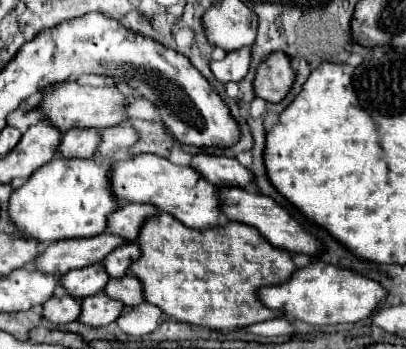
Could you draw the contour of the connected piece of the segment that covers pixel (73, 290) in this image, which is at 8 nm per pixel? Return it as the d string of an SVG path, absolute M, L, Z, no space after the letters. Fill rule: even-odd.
M94 263L90 267L84 267L84 269L74 269L74 271L68 271L66 275L62 275L60 285L66 289L66 293L70 297L76 297L76 299L84 299L84 297L90 297L98 291L104 289L106 281L108 281L108 273L104 271L104 267L100 263Z

